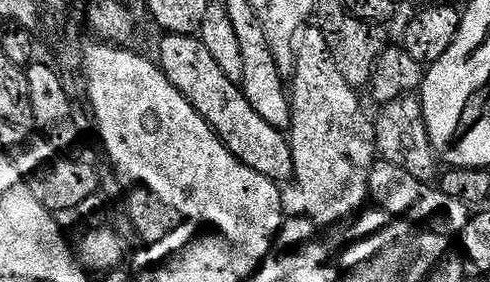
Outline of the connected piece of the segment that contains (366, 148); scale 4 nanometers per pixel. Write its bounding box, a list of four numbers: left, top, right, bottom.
[287,26,378,228]

